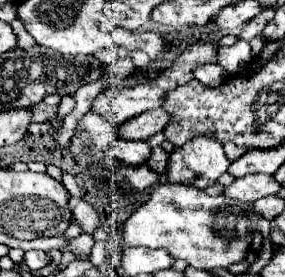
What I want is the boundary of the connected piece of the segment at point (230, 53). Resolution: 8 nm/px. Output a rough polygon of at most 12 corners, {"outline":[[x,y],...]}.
{"outline":[[248,42],[218,46],[216,64],[238,74],[252,62]]}

